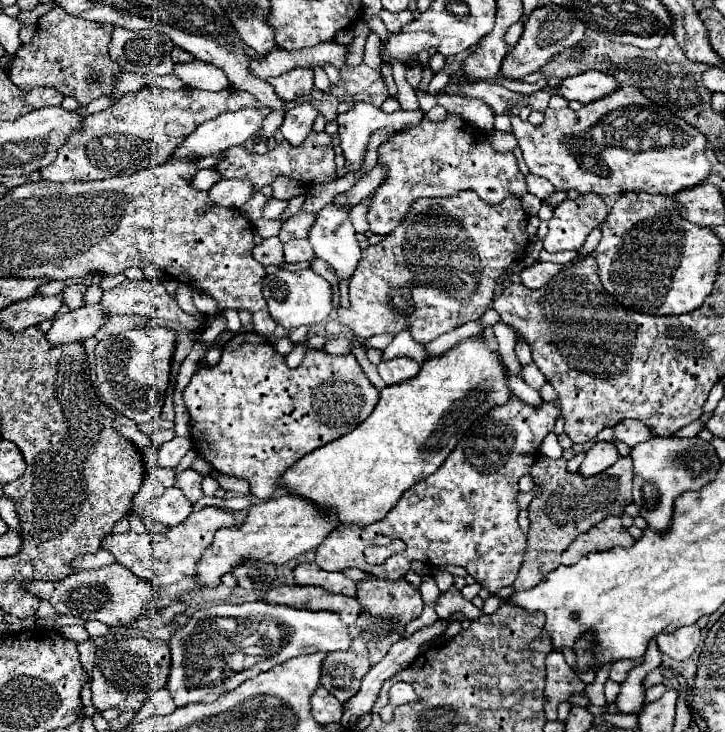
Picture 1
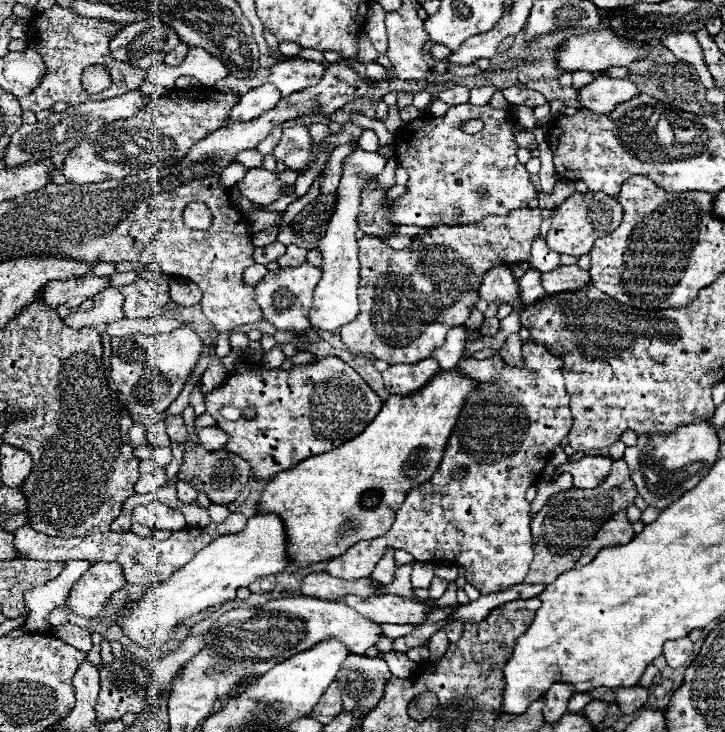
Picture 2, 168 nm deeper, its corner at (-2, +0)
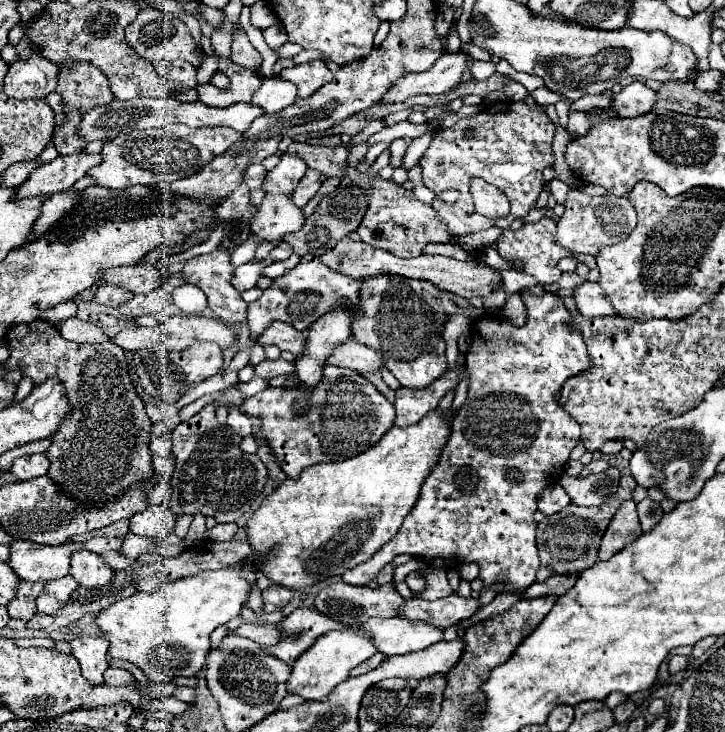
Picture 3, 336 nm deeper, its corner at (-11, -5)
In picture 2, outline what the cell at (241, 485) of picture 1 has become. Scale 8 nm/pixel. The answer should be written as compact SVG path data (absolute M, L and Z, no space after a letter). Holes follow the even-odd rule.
M181 414L179 416L167 416L167 434L169 434L169 440L181 444L183 450L185 450L185 454L189 456L189 460L183 460L183 464L179 466L179 472L177 472L179 480L191 482L195 486L195 490L197 492L205 492L207 498L213 504L229 506L231 502L237 500L237 496L247 486L249 476L251 476L251 468L249 468L247 460L243 460L241 456L235 456L235 454L227 452L225 448L221 448L219 452L209 452L209 450L205 450L203 444L191 446L189 432L185 428L185 422L183 422Z

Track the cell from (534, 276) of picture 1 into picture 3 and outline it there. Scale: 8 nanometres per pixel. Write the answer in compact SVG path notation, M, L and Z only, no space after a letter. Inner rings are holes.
M584 281L578 287L574 287L572 299L576 301L578 313L584 317L614 315L612 303L604 297L604 291L596 281Z

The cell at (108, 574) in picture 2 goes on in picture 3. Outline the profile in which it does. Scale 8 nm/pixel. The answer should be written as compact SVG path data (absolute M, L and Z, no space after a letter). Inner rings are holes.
M76 551L72 555L70 573L86 589L110 585L112 577L114 577L114 573L108 569L108 565L104 565L104 561L92 551Z

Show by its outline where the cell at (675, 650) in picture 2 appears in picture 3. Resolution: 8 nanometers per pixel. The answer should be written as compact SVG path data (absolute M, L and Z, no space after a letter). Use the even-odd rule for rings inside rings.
M674 655L670 661L668 661L668 671L670 675L676 675L680 671L684 671L688 667L688 657L686 655Z

